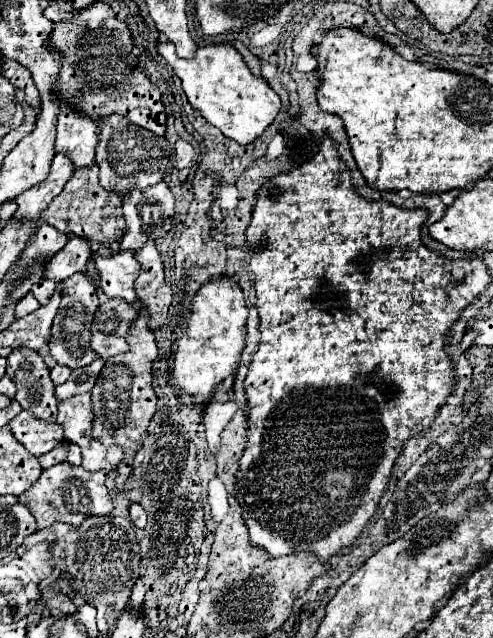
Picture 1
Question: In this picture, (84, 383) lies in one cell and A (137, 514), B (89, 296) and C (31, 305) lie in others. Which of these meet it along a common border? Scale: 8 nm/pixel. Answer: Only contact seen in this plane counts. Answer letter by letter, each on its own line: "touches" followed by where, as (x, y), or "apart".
A: apart
B: touches (85, 366)
C: apart

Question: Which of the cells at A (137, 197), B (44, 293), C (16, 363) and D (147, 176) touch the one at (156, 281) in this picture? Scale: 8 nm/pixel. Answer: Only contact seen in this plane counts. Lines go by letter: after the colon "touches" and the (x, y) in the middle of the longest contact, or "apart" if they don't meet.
A: touches (144, 243)
B: apart
C: apart
D: apart

